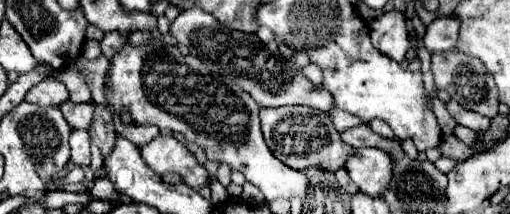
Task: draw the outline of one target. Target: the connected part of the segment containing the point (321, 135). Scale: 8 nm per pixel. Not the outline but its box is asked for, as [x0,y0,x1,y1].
[260,106,356,172]

